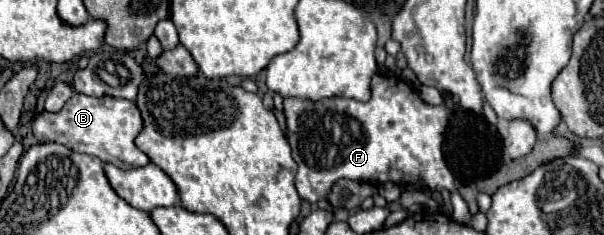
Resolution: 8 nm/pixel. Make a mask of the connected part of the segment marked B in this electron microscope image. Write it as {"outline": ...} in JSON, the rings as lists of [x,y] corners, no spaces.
{"outline":[[[81,93],[79,97],[71,97],[65,103],[65,107],[57,113],[51,111],[35,113],[31,123],[31,131],[35,139],[39,139],[41,143],[61,143],[77,153],[95,155],[101,161],[113,163],[121,169],[131,169],[149,163],[149,157],[141,153],[133,143],[141,127],[143,121],[133,101],[113,97],[89,97]]]}

